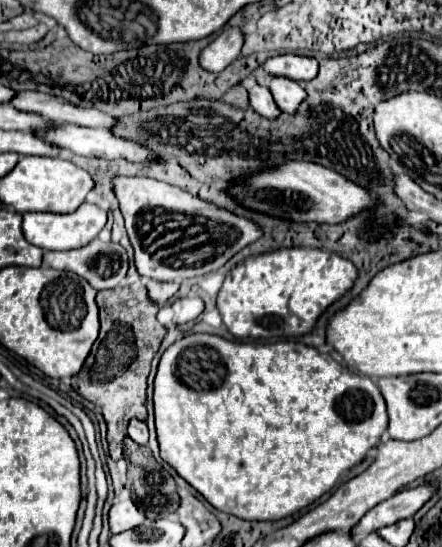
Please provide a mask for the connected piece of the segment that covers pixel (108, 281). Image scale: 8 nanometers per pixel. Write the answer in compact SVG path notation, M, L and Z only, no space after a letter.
M95 238L93 242L81 246L81 248L73 248L73 250L49 250L43 252L43 264L47 264L49 268L55 270L69 270L75 272L77 276L85 278L95 290L105 290L105 288L115 288L127 274L129 262L127 262L127 252L121 244L115 242L101 242L99 238Z

